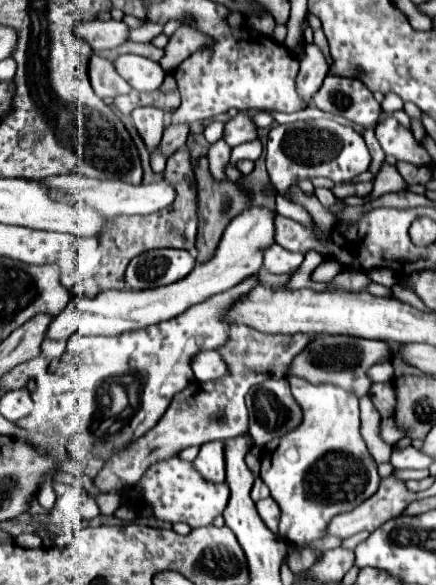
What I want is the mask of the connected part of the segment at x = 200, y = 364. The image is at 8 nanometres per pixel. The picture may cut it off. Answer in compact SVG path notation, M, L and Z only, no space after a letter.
M202 351L194 357L192 369L194 369L194 377L204 383L204 381L222 379L228 371L228 365L216 351Z

